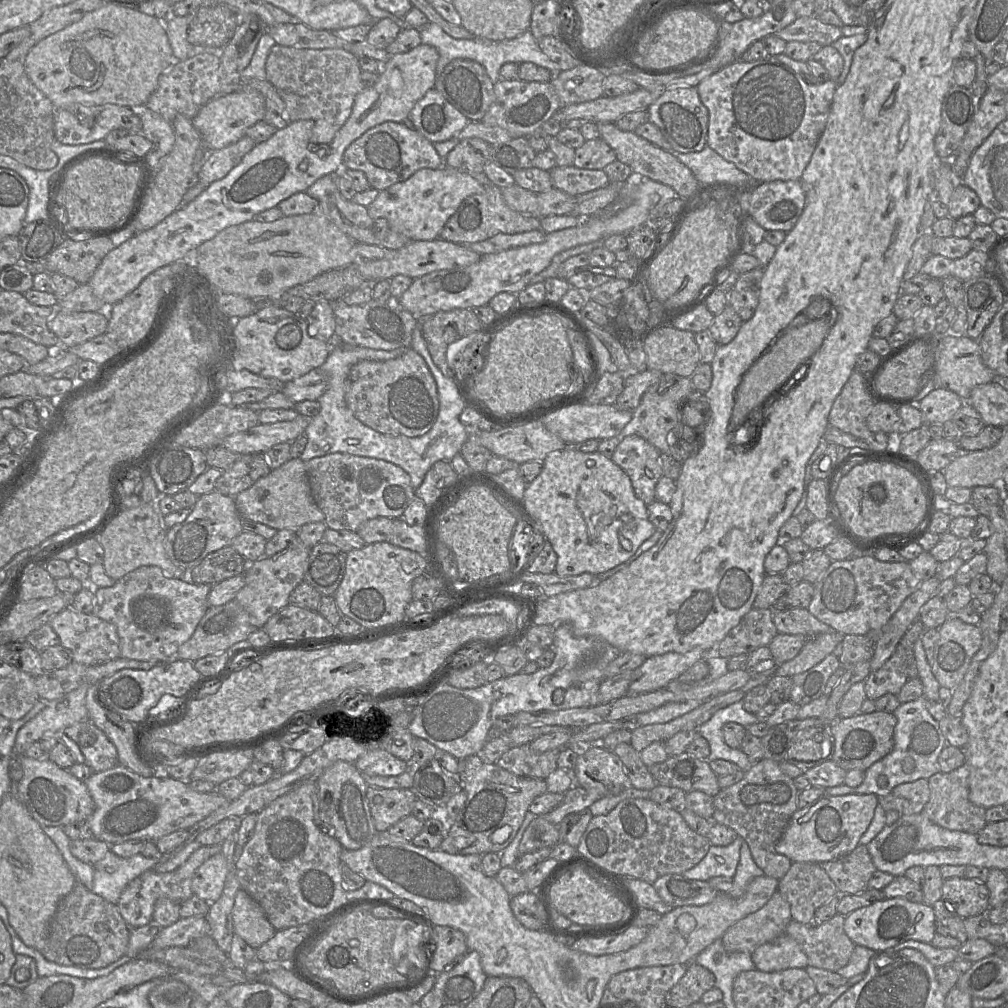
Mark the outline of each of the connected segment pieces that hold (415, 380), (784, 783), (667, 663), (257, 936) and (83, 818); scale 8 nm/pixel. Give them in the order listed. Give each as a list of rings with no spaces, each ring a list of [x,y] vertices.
[[[412,348],[395,359],[354,364],[347,378],[345,400],[363,424],[391,436],[424,435],[433,427],[439,412],[436,381],[424,358]]]
[[[770,759],[754,761],[750,770],[736,784],[721,789],[714,797],[712,821],[731,828],[748,845],[756,865],[765,876],[778,881],[788,872],[792,862],[775,850],[793,814],[798,810],[799,791],[793,779],[785,775],[780,764]]]
[[[693,649],[685,653],[668,652],[647,657],[632,672],[628,695],[639,695],[667,688],[699,660],[707,660],[708,651]]]
[[[242,888],[235,894],[231,917],[234,934],[255,950],[276,932],[261,906]]]
[[[25,755],[16,757],[22,766],[23,778],[19,783],[13,783],[13,794],[40,825],[64,827],[74,822],[87,822],[95,804],[84,781],[50,759],[37,760]]]

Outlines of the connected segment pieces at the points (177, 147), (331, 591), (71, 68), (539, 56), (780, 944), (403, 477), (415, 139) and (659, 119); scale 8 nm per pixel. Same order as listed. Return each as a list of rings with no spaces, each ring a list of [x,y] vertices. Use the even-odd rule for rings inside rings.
[[[177,115],[172,121],[175,134],[175,144],[170,153],[162,159],[162,165],[147,191],[142,208],[134,221],[134,225],[129,228],[128,234],[133,234],[148,230],[164,218],[176,211],[187,190],[198,182],[194,173],[193,165],[198,156],[199,149],[203,146],[202,138],[197,129],[192,124],[192,120],[184,115]]]
[[[321,541],[310,550],[304,581],[322,596],[334,596],[345,573],[347,553]]]
[[[105,2],[81,20],[35,44],[25,58],[24,67],[32,83],[56,109],[73,103],[116,104],[132,108],[145,106],[157,87],[160,75],[170,64],[172,54],[164,21],[131,8]]]
[[[428,22],[418,30],[422,43],[433,46],[439,53],[439,59],[436,66],[436,77],[443,72],[444,68],[451,61],[456,59],[472,60],[482,65],[493,84],[501,79],[500,69],[508,62],[515,64],[532,62],[538,66],[547,68],[554,74],[561,71],[559,70],[558,65],[551,61],[540,49],[538,41],[535,39],[530,29],[516,38],[502,41],[493,41],[481,37],[474,37],[473,39],[455,39],[445,33],[440,26],[431,22]]]
[[[786,933],[756,948],[751,959],[756,969],[763,972],[805,969],[808,965],[808,958],[798,942]]]
[[[332,453],[304,462],[311,494],[325,515],[325,524],[333,530],[357,532],[360,525],[377,517],[401,518],[407,506],[415,498],[411,478],[401,467],[390,462],[347,453]]]
[[[387,121],[367,130],[352,142],[343,155],[342,170],[362,171],[371,188],[382,191],[396,183],[406,181],[424,168],[438,169],[445,164],[432,142],[419,134],[409,123]]]
[[[677,87],[665,90],[647,109],[649,121],[656,125],[672,149],[693,153],[707,146],[709,115],[701,102],[697,87]]]

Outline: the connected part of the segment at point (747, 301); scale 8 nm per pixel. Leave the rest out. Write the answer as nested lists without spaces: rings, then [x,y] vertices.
[[[763,267],[740,274],[734,287],[727,294],[728,304],[743,322],[753,316],[758,305],[763,274]]]

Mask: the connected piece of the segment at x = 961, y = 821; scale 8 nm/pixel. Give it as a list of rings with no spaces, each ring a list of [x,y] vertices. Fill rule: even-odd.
[[[965,763],[949,772],[938,772],[928,779],[930,798],[923,813],[931,822],[948,830],[977,835],[987,824],[986,809],[974,805],[969,799],[969,768]]]

